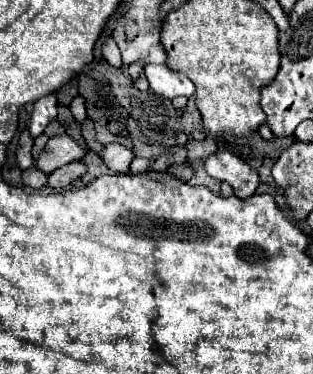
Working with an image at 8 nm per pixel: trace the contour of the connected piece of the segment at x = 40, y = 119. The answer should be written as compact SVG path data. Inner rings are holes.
M47 95L47 97L39 99L33 105L33 115L31 115L31 123L29 123L31 137L37 137L39 133L43 133L47 123L53 121L55 117L57 117L57 97L55 95Z

